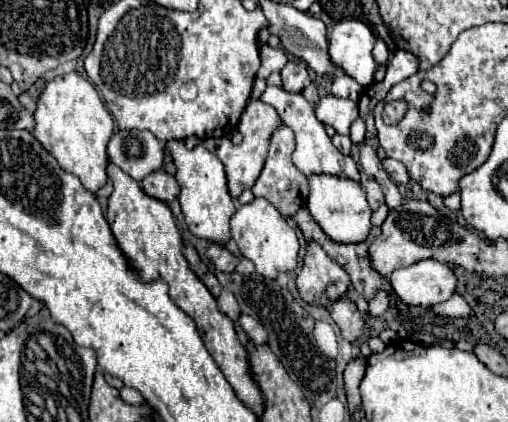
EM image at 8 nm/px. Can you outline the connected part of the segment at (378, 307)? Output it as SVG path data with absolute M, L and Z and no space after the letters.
M377 293L371 301L369 301L369 315L371 317L381 317L391 305L391 299L387 293Z

